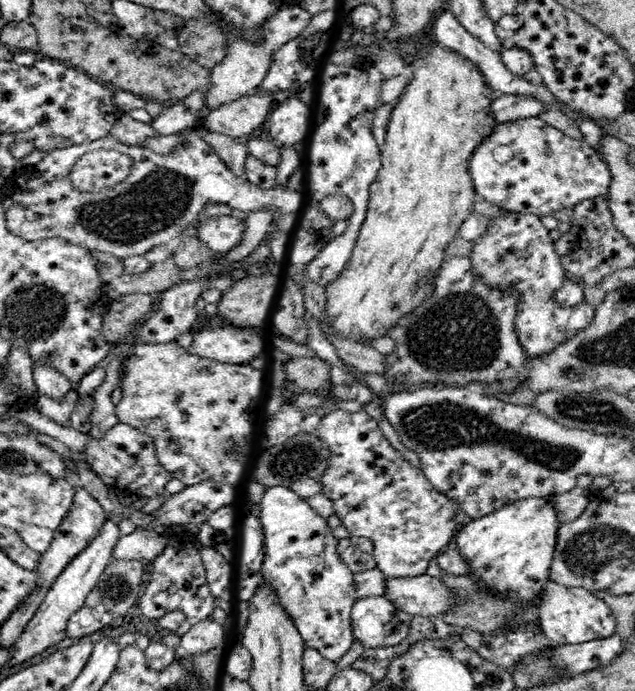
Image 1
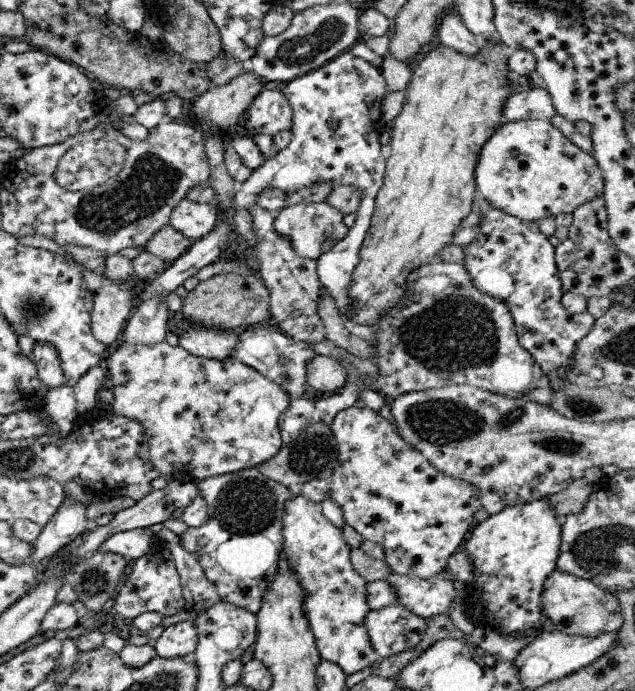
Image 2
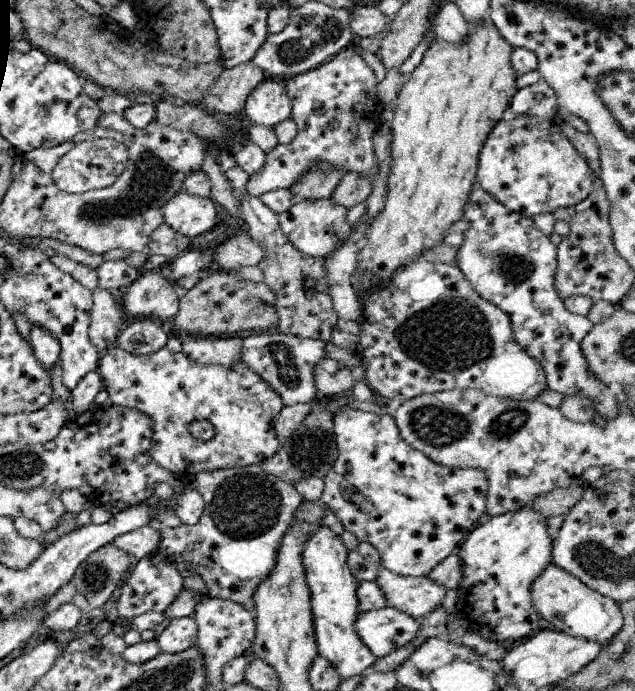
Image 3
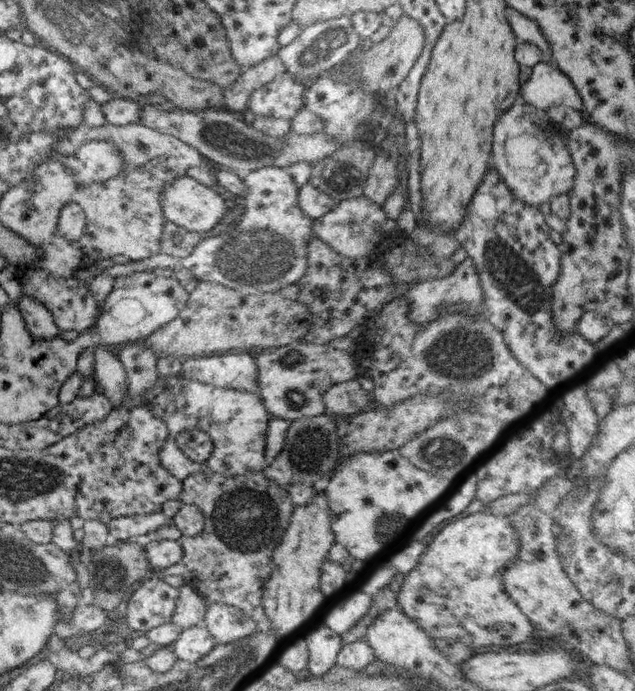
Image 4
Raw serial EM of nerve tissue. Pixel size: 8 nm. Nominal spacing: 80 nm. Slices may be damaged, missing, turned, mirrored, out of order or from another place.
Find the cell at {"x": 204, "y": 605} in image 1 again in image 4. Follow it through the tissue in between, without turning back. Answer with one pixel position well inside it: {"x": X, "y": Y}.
{"x": 154, "y": 604}

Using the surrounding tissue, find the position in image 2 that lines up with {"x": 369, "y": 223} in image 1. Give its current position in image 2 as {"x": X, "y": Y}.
{"x": 375, "y": 225}

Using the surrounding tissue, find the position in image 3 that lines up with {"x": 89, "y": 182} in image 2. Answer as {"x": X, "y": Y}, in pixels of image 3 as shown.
{"x": 89, "y": 182}

